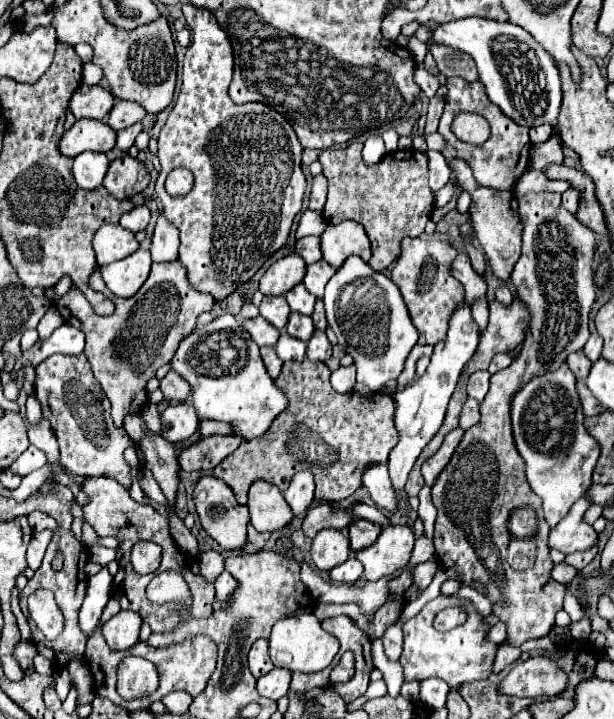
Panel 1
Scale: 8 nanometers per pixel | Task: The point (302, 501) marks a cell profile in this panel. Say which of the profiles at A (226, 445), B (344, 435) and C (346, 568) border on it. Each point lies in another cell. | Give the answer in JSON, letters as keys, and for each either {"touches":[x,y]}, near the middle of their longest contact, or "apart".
{"A":"apart","B":{"touches":[313,480]},"C":"apart"}

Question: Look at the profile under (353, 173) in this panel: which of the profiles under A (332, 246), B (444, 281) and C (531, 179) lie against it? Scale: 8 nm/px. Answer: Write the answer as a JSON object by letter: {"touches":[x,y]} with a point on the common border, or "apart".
{"A":{"touches":[361,227]},"B":{"touches":[401,240]},"C":"apart"}

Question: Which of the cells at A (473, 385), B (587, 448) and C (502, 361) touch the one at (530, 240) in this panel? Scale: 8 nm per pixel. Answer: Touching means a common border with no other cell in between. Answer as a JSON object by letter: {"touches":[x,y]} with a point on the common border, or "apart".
{"A":{"touches":[488,389]},"B":{"touches":[516,447]},"C":{"touches":[504,368]}}

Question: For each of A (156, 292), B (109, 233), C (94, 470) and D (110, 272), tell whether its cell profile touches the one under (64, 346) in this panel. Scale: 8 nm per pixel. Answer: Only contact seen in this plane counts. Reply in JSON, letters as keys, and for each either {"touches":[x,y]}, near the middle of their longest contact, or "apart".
{"A":{"touches":[85,340]},"B":"apart","C":{"touches":[60,353]},"D":"apart"}

